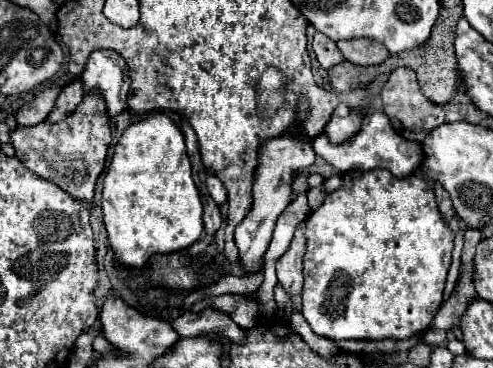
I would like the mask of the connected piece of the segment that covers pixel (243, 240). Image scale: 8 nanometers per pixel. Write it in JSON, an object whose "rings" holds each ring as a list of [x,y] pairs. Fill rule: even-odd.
{"rings":[[[300,126],[286,130],[284,134],[266,140],[260,144],[258,150],[258,166],[254,172],[254,184],[252,184],[252,208],[246,214],[246,220],[242,220],[234,230],[234,242],[238,246],[240,264],[246,274],[254,274],[262,268],[264,252],[268,250],[268,244],[272,240],[274,222],[280,212],[292,202],[292,182],[296,178],[296,172],[300,168],[312,166],[316,160],[316,152],[312,148],[312,140],[296,138],[296,132]]]}

